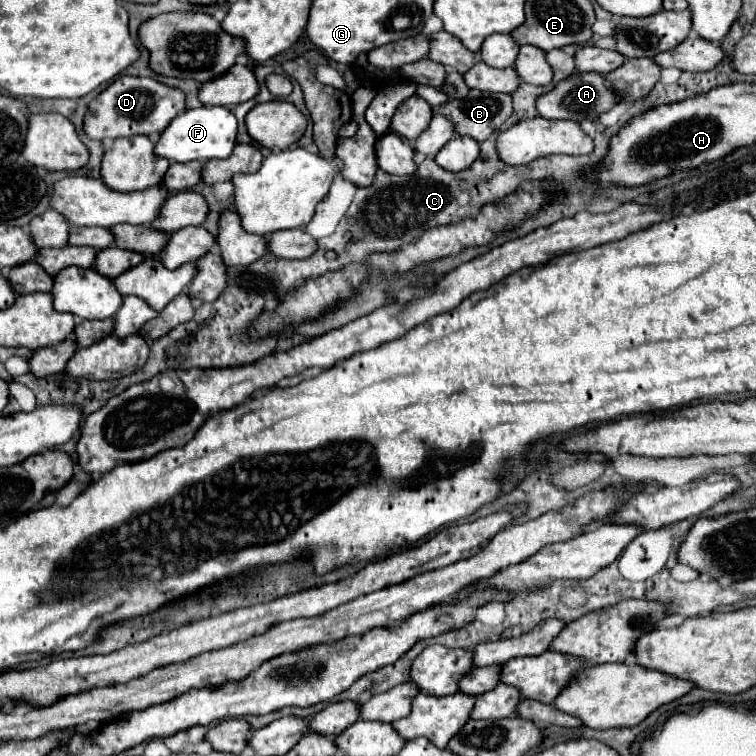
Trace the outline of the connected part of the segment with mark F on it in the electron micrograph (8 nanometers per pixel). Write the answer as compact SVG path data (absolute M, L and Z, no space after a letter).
M203 105L199 109L187 109L177 115L169 127L161 133L161 139L155 145L155 153L159 157L169 159L171 163L187 163L187 161L207 161L207 159L225 159L231 155L237 139L237 119L233 111L227 107L209 107Z

